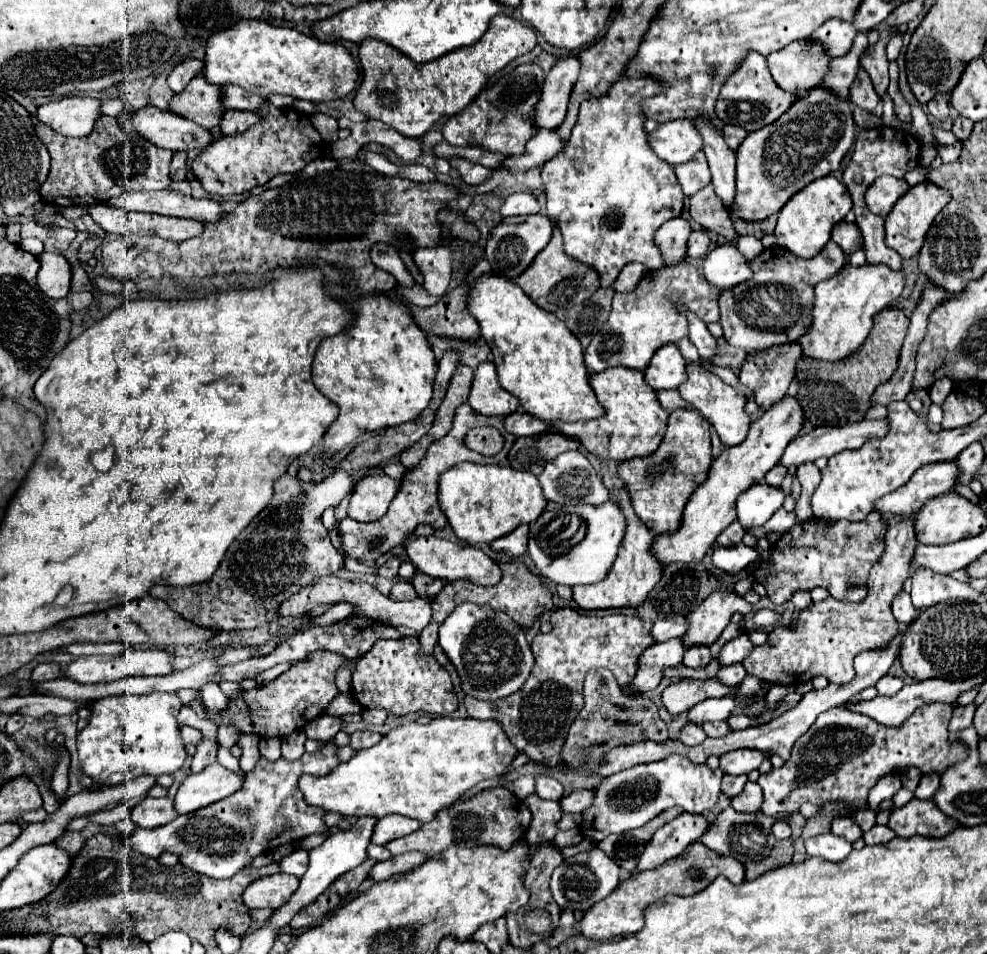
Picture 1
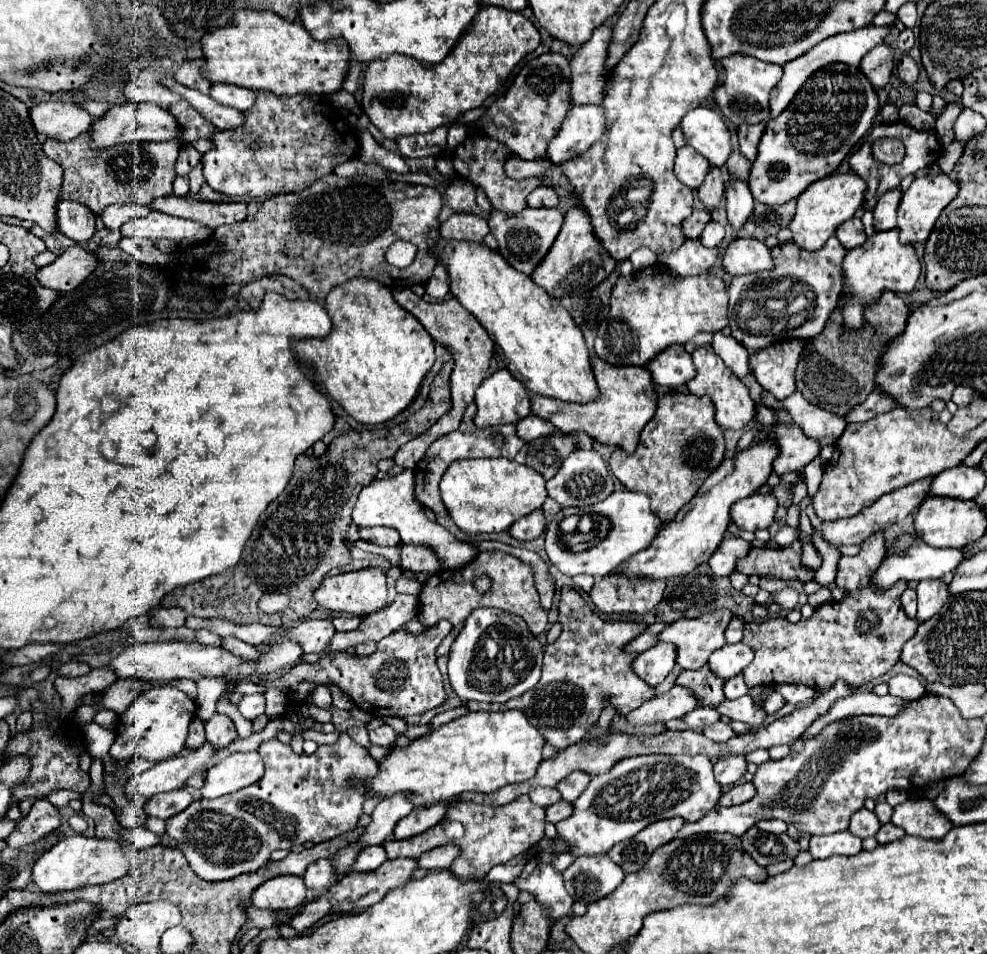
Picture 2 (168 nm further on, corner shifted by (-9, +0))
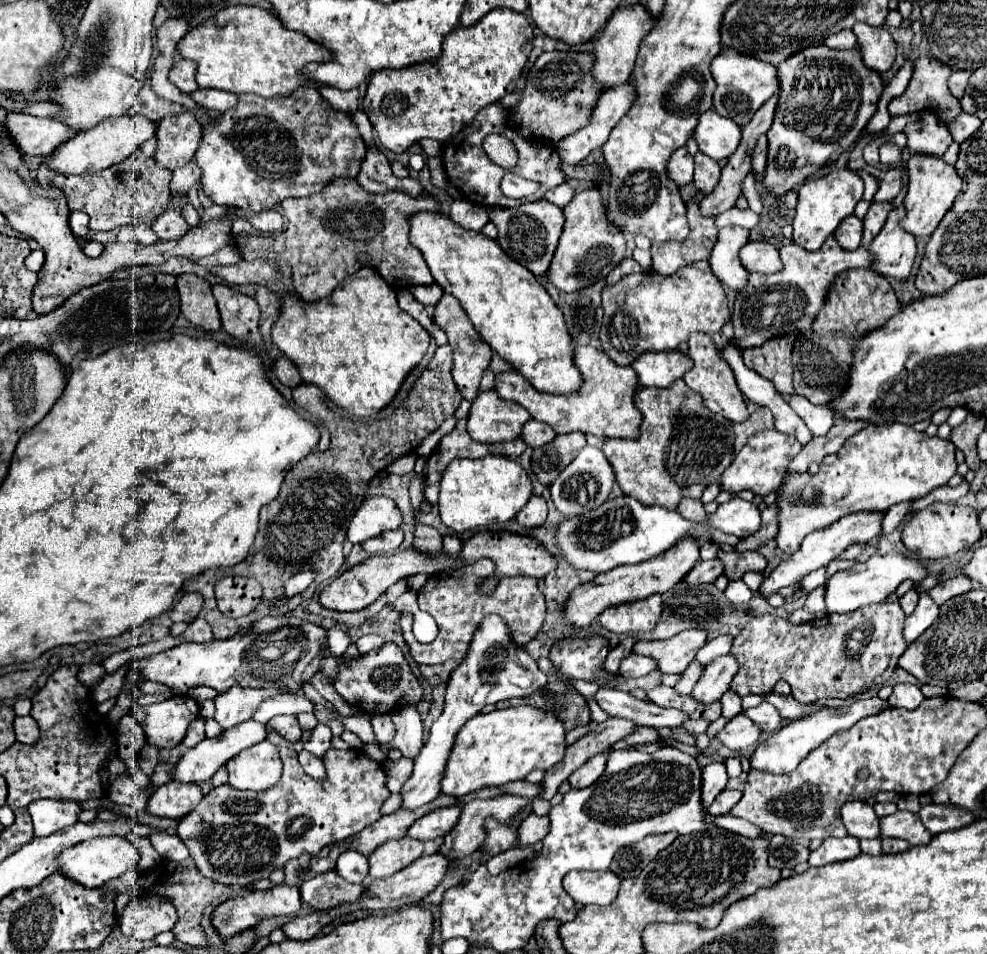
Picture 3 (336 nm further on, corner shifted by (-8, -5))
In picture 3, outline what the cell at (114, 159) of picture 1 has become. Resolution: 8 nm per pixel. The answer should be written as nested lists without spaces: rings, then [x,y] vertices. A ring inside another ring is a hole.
[[[153,137],[145,141],[141,147],[137,147],[133,155],[127,157],[125,161],[97,173],[87,173],[87,175],[59,175],[51,171],[49,155],[47,155],[43,157],[41,167],[37,171],[37,181],[43,187],[55,185],[63,189],[69,209],[85,211],[91,219],[93,231],[117,229],[121,225],[127,225],[131,217],[141,217],[151,223],[157,215],[161,215],[161,209],[167,205],[167,199],[171,195],[171,189],[169,189],[171,171],[167,171],[163,165],[157,163],[155,149],[157,149],[157,139]]]

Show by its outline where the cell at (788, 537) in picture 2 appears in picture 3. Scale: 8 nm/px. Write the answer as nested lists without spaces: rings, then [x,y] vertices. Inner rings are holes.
[[[889,423],[889,425],[867,425],[853,437],[845,441],[845,445],[837,453],[837,461],[833,465],[821,465],[817,475],[799,473],[789,475],[785,473],[783,485],[779,487],[779,535],[777,545],[783,553],[793,555],[799,547],[805,535],[809,535],[815,529],[823,529],[831,525],[833,521],[859,513],[859,511],[887,511],[893,503],[925,497],[929,491],[947,485],[947,481],[957,473],[955,463],[955,445],[949,439],[939,437],[927,437],[925,433],[913,431],[909,425],[901,423]]]

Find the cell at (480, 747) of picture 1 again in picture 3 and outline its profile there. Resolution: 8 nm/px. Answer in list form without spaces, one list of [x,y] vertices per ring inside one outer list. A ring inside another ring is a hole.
[[[507,707],[495,709],[491,713],[479,713],[471,717],[455,737],[451,755],[447,759],[447,767],[441,777],[441,793],[461,797],[471,791],[479,791],[483,787],[501,787],[511,781],[523,781],[533,769],[551,769],[565,755],[565,729],[563,723],[553,715],[537,707]]]

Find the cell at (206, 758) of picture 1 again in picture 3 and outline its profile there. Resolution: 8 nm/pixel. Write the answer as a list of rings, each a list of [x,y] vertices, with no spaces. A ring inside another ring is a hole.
[[[231,687],[229,691],[217,695],[215,699],[215,721],[227,729],[251,719],[253,711],[271,695],[277,695],[277,689],[243,689]]]

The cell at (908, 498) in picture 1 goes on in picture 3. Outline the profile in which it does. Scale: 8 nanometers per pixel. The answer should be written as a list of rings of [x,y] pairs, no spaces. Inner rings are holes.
[[[885,513],[883,515],[847,515],[847,519],[839,519],[839,523],[831,523],[831,527],[825,527],[825,529],[819,529],[819,531],[813,531],[805,537],[801,549],[791,555],[787,561],[783,561],[765,581],[763,585],[759,587],[759,593],[763,597],[769,597],[773,593],[777,593],[781,587],[787,587],[787,585],[793,585],[797,581],[801,581],[805,575],[809,575],[811,571],[819,569],[819,567],[825,567],[829,561],[833,561],[835,557],[839,557],[847,547],[855,545],[855,543],[869,543],[873,537],[881,537],[883,535],[883,521]]]

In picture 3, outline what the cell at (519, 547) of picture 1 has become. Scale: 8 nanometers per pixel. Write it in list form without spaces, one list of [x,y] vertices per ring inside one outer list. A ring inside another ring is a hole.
[[[533,495],[529,499],[529,503],[519,511],[517,521],[523,527],[541,527],[545,523],[545,517],[547,517],[547,503],[545,503],[545,499]]]

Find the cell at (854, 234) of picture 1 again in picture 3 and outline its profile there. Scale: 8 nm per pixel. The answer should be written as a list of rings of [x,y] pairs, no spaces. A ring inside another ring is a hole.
[[[855,215],[843,219],[843,223],[835,231],[835,239],[845,251],[855,251],[861,245],[861,237],[863,237],[863,221],[857,219]]]

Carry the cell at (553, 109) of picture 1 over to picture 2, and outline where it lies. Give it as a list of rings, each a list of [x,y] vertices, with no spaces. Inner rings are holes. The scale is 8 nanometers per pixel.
[[[602,24],[594,30],[592,38],[572,58],[574,104],[602,104],[604,86],[610,78],[610,72],[604,72],[610,40],[612,40],[612,26]]]

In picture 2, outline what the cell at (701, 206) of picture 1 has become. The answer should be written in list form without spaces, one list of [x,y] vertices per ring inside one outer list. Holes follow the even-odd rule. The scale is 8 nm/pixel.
[[[710,166],[704,182],[702,182],[700,188],[698,188],[698,198],[700,198],[700,202],[702,202],[708,210],[714,210],[714,208],[718,206],[720,198],[722,198],[722,192],[724,192],[722,172],[720,172],[720,168]]]

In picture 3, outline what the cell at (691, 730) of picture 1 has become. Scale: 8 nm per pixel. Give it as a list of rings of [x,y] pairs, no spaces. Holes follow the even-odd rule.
[[[737,715],[715,735],[715,739],[733,751],[743,751],[759,741],[759,733],[761,731],[747,717]]]

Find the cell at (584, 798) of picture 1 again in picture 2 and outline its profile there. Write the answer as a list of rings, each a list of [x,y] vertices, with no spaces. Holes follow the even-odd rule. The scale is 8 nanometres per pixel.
[[[560,800],[560,802],[556,802],[556,804],[552,804],[552,806],[546,808],[546,822],[556,824],[556,822],[568,818],[568,814],[572,814],[572,806],[568,802]]]

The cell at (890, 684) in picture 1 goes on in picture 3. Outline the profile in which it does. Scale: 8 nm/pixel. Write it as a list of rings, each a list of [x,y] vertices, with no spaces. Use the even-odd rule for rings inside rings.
[[[899,683],[893,687],[893,693],[889,697],[889,705],[891,707],[905,707],[905,709],[915,709],[919,707],[919,703],[923,701],[923,693],[919,691],[919,687],[911,685],[911,683]]]

